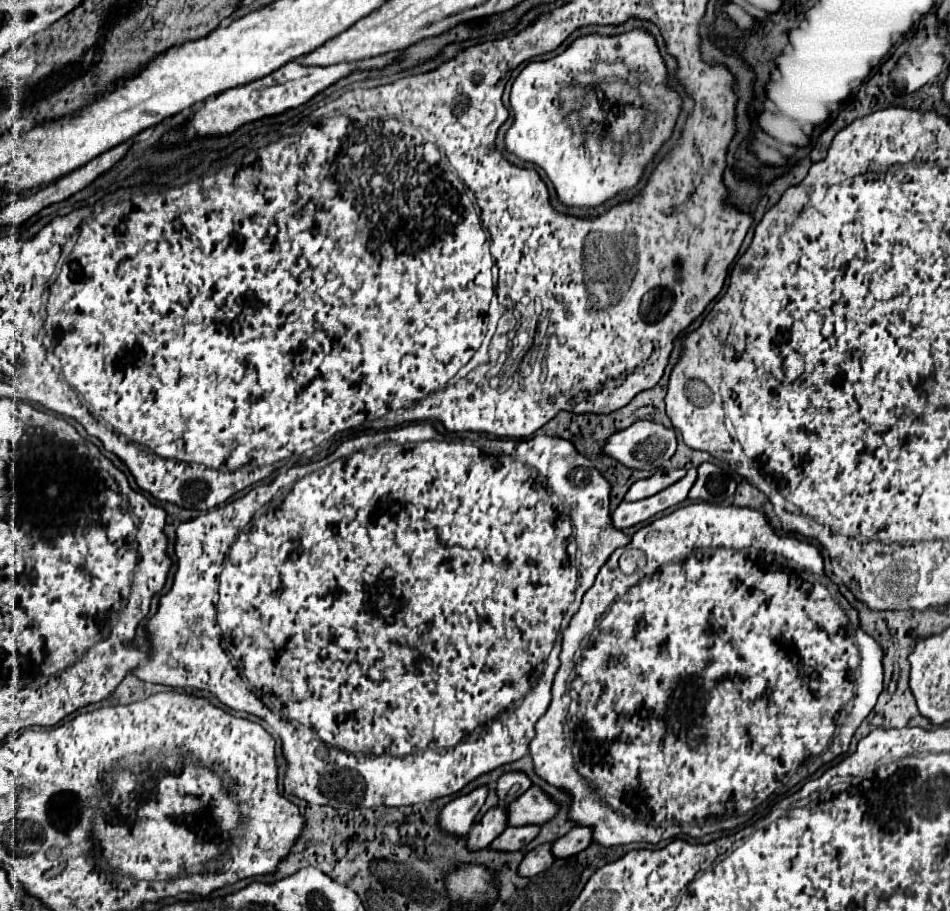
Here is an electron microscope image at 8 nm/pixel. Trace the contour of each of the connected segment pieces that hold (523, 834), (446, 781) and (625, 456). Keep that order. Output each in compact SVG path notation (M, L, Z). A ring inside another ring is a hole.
M520 826L520 828L506 828L488 848L492 850L504 850L504 852L516 852L524 850L540 832L540 826Z
M404 426L404 428L402 428L402 430L400 430L400 432L380 432L380 434L368 434L368 436L360 436L360 438L354 438L354 440L348 440L348 442L344 442L344 448L352 448L352 452L350 452L350 454L346 454L346 456L340 456L340 458L338 458L338 460L336 460L336 462L330 462L330 464L326 464L326 466L324 466L324 468L322 468L322 464L306 464L306 466L294 466L294 468L290 468L290 470L288 470L288 472L284 472L284 474L278 474L278 476L276 476L276 478L274 478L274 480L272 480L272 482L270 482L270 484L264 484L264 486L256 486L256 488L254 488L254 490L250 490L250 492L248 492L248 494L246 494L246 496L242 496L242 498L238 498L238 500L234 500L234 502L228 502L228 504L226 504L226 506L220 506L220 508L216 508L216 510L214 510L214 512L208 512L208 514L204 514L204 516L198 516L198 518L194 518L194 520L188 520L188 522L182 522L182 524L180 524L180 526L178 526L178 528L176 528L176 544L174 544L174 552L176 552L176 558L178 558L178 570L176 570L176 574L174 574L174 584L172 584L172 588L170 588L170 590L168 590L168 592L166 592L166 594L164 594L164 596L160 596L160 604L158 604L158 612L156 612L156 614L154 614L154 616L152 616L152 618L150 618L150 620L148 620L148 622L146 622L146 628L144 628L144 630L146 630L146 634L148 634L148 642L150 642L150 646L152 646L152 654L148 654L148 660L146 660L146 662L144 662L144 664L138 664L138 666L136 666L136 668L134 668L134 670L132 670L132 674L134 674L134 676L136 676L136 678L138 678L138 680L142 680L142 682L150 682L150 684L164 684L164 686L170 686L170 688L194 688L194 690L206 690L206 692L210 692L210 694L214 694L214 696L216 696L216 698L218 698L218 700L220 700L220 702L222 702L222 704L226 704L226 706L230 706L230 708L232 708L232 710L238 710L238 712L248 712L248 714L254 714L254 716L258 716L258 718L262 718L262 720L266 720L266 722L268 722L268 724L270 724L270 726L272 726L272 730L274 730L274 732L276 732L276 734L278 734L278 736L280 736L280 740L282 740L282 750L284 750L284 756L286 756L286 760L288 760L288 778L286 778L286 780L284 780L284 790L286 790L286 794L294 794L294 796L298 796L298 798L302 798L302 800L306 800L306 802L312 802L312 804L326 804L326 806L332 806L332 808L346 808L346 806L356 806L356 808L360 808L360 806L366 806L366 808L374 808L374 806L396 806L396 808L398 808L398 806L412 806L412 804L420 804L420 802L428 802L428 800L436 800L436 798L442 798L442 796L452 796L452 794L456 794L456 792L460 792L460 790L462 790L462 788L464 788L464 786L466 786L466 784L468 784L468 782L472 782L472 780L476 780L476 778L478 778L478 776L482 776L482 774L486 774L486 772L492 772L492 770L494 770L494 768L498 768L498 766L502 766L502 764L508 764L508 762L514 762L514 760L520 760L520 758L522 758L522 756L524 756L524 754L526 754L526 752L528 752L528 746L530 746L530 742L532 742L532 738L534 738L534 724L536 724L536 722L538 722L538 720L540 720L540 716L544 716L544 712L546 712L546 710L548 710L548 706L550 706L550 700L552 700L552 694L550 694L550 688L552 688L552 680L554 680L554 672L556 672L556 670L558 670L558 668L559 668L559 666L560 666L560 660L559 660L559 655L560 655L560 652L561 652L561 640L556 640L556 634L558 634L558 630L560 630L560 622L562 622L562 624L561 624L561 626L562 626L562 628L561 628L561 630L560 630L560 631L561 631L561 632L562 632L562 630L563 630L563 629L565 629L565 628L566 628L566 627L567 627L567 626L568 626L568 625L569 625L569 622L570 622L570 620L571 620L571 618L572 618L572 616L573 616L573 615L574 615L574 614L575 614L575 613L576 613L576 612L577 612L577 609L578 609L578 608L579 608L579 607L580 607L580 605L581 605L581 602L582 602L582 598L583 598L583 595L584 595L584 592L586 592L586 590L588 590L588 588L590 588L590 586L592 586L592 584L594 584L594 578L596 578L596 574L598 574L598 570L600 570L600 566L602 566L602 564L604 564L604 562L606 562L606 560L608 560L608 558L610 558L610 554L612 554L612 552L614 552L614 550L616 550L616 548L620 548L620 546L626 546L626 544L628 544L628 542L630 542L630 540L632 540L632 538L630 538L630 536L626 536L626 534L624 534L624 532L622 532L622 530L618 530L618 528L614 528L614 526L612 526L612 518L610 518L610 510L608 510L608 504L610 504L610 482L608 482L608 480L606 480L606 478L604 478L604 476L602 476L602 474L600 474L600 472L598 472L598 468L596 468L596 466L594 466L594 464L592 464L592 462L590 462L590 460L588 460L588 458L586 458L586 456L582 456L582 454L580 454L580 452L578 452L578 450L576 450L576 448L574 448L574 444L572 444L572 442L568 442L568 440L562 440L562 438L556 438L556 436L546 436L546 434L534 434L534 436L530 436L530 438L524 438L524 440L488 440L488 438L480 438L480 444L478 444L478 442L474 442L474 440L468 440L468 438L466 438L466 440L464 440L464 438L458 438L458 436L444 436L444 440L442 440L442 438L440 438L440 436L438 436L438 432L436 432L436 430L432 430L432 428L430 428L430 426ZM576 546L580 546L580 582L576 582L576 580L578 580L578 570L576 570L576 562L574 562L574 550L576 550ZM218 576L220 576L220 602L216 602L216 608L214 608L214 594L216 594L216 592L218 592ZM544 664L546 664L546 672L544 672L544 676L540 676L540 668L544 668ZM320 682L340 682L340 686L320 686Z
M634 422L634 426L608 438L604 452L634 470L658 470L676 452L676 432L656 422Z

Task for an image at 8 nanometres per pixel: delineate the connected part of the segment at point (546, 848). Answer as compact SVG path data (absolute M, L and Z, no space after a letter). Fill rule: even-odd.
M542 844L542 846L530 850L524 856L524 860L520 862L520 866L518 866L520 876L526 876L528 878L528 876L536 876L536 874L544 872L554 862L554 856L550 852L550 846L552 844Z

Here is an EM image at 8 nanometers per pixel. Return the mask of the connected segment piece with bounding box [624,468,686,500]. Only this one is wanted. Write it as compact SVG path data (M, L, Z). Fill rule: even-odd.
M666 470L666 472L654 472L650 478L638 480L630 486L630 490L626 492L624 500L642 500L642 498L650 498L658 492L662 492L664 488L672 486L674 482L678 482L682 476L686 474L686 470Z

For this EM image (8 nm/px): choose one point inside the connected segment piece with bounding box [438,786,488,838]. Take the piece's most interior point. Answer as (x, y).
(456, 818)

